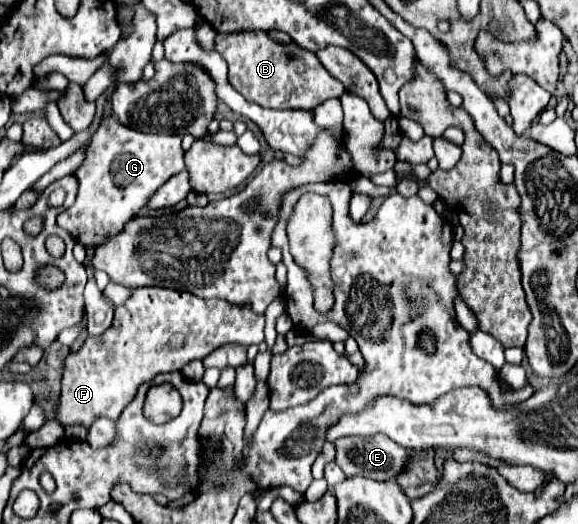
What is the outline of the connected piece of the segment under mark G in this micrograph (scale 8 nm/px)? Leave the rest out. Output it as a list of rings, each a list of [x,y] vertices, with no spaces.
[[[105,119],[87,145],[83,163],[75,169],[79,191],[75,203],[65,209],[57,223],[67,229],[81,245],[97,247],[105,235],[115,235],[133,219],[147,199],[175,173],[185,169],[179,135],[145,135],[121,127],[117,119]]]

